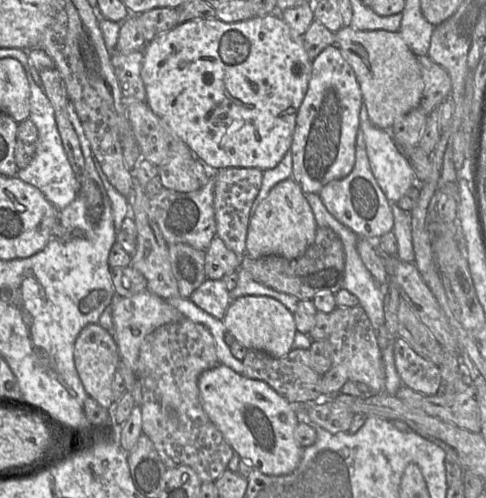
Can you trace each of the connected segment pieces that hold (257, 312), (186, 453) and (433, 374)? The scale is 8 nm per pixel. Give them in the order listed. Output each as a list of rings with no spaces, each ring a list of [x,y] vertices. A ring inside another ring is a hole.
[[[243,296],[232,300],[226,310],[223,323],[226,331],[248,351],[262,351],[274,358],[282,358],[293,349],[297,332],[293,313],[274,298]]]
[[[187,318],[160,326],[147,335],[136,364],[142,392],[142,433],[150,438],[167,469],[188,465],[202,482],[215,482],[228,469],[235,453],[203,410],[199,397],[199,376],[218,364],[209,329]]]
[[[401,337],[395,338],[394,357],[404,386],[424,395],[435,395],[442,389],[439,365],[419,356]]]

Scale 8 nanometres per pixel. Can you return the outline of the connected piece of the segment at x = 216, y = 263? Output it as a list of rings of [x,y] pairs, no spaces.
[[[217,236],[205,251],[205,274],[210,280],[220,280],[240,268],[242,256],[229,250]]]

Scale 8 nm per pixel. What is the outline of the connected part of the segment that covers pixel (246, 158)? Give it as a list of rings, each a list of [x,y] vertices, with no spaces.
[[[280,13],[255,16],[251,19],[226,23],[216,17],[190,20],[155,37],[143,48],[141,77],[146,90],[146,102],[152,112],[181,139],[203,164],[220,170],[225,168],[257,168],[261,171],[276,167],[290,150],[300,105],[308,89],[312,60],[304,45],[303,36],[296,33]]]

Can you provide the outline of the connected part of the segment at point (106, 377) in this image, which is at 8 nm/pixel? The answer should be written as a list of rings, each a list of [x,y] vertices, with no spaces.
[[[99,323],[88,324],[80,331],[74,344],[76,370],[87,395],[108,410],[114,407],[112,381],[119,361],[120,354],[112,334]]]

